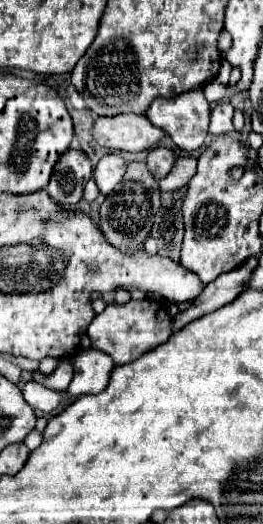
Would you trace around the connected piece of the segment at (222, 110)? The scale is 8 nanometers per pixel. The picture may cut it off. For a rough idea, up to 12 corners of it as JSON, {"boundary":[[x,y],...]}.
{"boundary":[[218,103],[210,113],[210,133],[234,131],[230,103]]}

